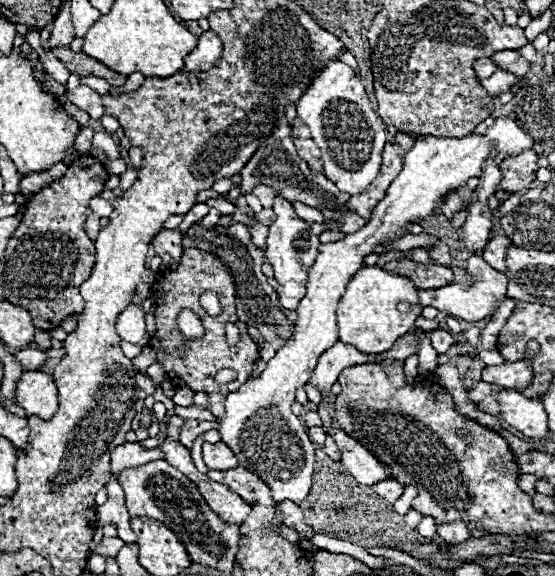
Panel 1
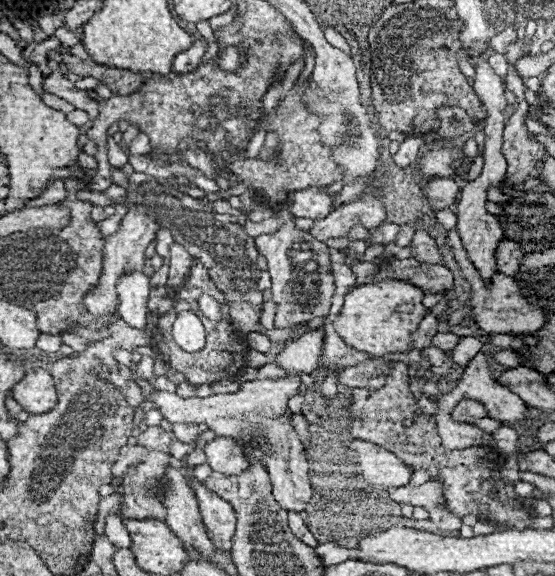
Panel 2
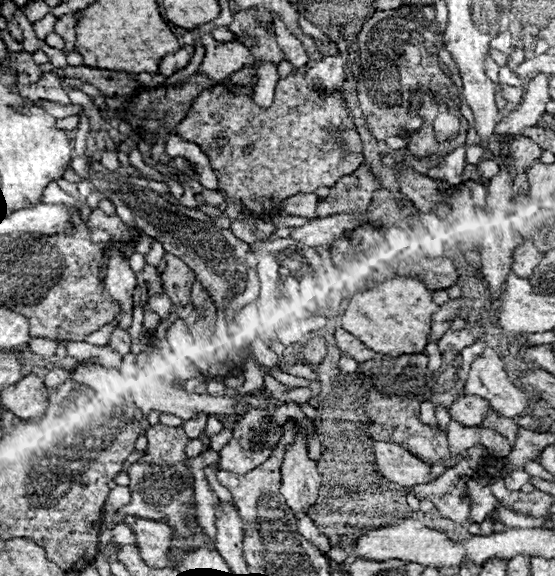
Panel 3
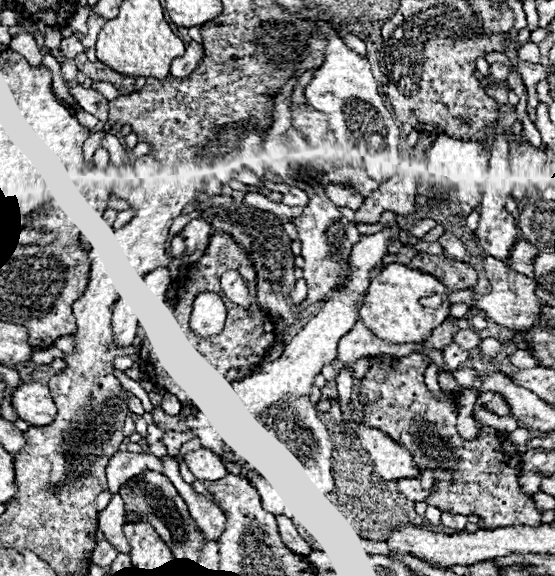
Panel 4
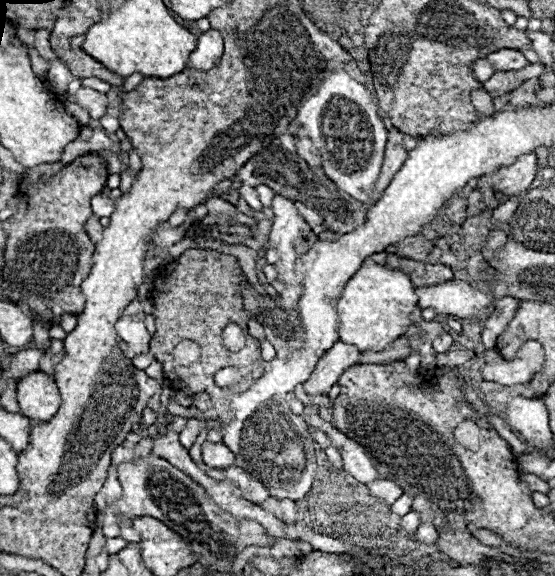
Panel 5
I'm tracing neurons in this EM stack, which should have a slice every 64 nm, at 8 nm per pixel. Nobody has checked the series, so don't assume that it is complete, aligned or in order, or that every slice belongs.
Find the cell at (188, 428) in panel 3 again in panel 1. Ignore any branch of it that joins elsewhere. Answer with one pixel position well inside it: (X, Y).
(192, 429)

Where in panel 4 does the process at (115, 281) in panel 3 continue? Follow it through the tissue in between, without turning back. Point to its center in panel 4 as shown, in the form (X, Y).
(125, 316)

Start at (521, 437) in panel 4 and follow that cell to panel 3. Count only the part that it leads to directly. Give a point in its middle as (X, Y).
(494, 422)

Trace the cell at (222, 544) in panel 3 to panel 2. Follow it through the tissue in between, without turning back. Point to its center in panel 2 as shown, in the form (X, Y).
(219, 516)

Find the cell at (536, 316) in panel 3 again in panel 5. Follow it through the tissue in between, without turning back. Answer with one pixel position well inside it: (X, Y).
(455, 298)

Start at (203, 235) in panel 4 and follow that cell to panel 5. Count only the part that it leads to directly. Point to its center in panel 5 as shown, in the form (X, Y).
(165, 235)

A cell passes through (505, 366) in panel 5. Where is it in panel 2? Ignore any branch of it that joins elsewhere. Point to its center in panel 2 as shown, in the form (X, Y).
(532, 388)

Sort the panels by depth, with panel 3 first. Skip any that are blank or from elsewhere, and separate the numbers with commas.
3, 2, 4, 1, 5

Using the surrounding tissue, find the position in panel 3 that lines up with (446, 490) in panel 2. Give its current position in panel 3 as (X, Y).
(455, 487)

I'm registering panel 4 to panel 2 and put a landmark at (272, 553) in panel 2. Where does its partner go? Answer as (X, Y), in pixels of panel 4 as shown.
(260, 562)

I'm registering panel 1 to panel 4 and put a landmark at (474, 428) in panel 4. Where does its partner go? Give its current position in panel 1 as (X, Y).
(459, 430)

